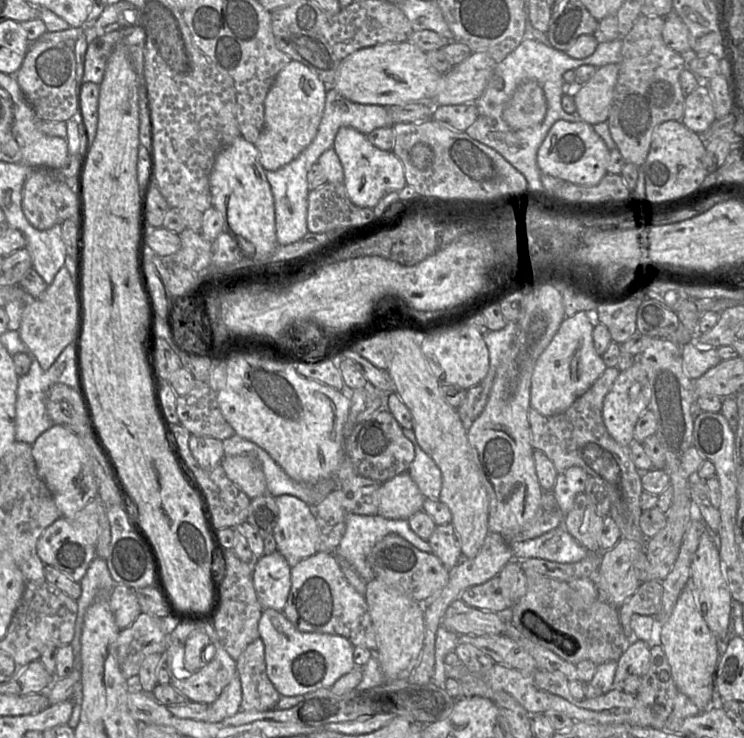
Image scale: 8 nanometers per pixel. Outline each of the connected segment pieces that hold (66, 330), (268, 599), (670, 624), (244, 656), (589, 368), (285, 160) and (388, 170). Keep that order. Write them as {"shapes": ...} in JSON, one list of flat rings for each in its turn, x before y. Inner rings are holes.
{"shapes":[[[65,267,58,271,53,282,38,298,11,301,4,310,8,317,7,331,19,332,28,352,42,370,48,370,63,350,78,339,82,306,78,286]],[[279,551,257,560,252,580,262,608,282,612,291,589,291,567]],[[690,582,681,591,671,615,661,623,659,639,678,691,686,695,698,707,699,712,710,708,713,705,715,670,720,657,717,637,710,632,697,608]],[[258,638,236,660,236,674,241,683,241,710,261,712,274,709,282,697,266,674,265,650]],[[596,312,565,317,550,344,536,361,531,377,530,407,544,417,567,410,607,369,593,343]],[[298,61,288,63,275,77,264,102,264,124,254,143,259,151,260,164,266,171,276,171,293,161,314,139,325,106,326,85,309,68]],[[341,127,334,139,332,149,343,167,343,184,350,200,362,208,374,208,387,194,399,192,406,186,401,161,392,151,375,147,364,135,351,127]]]}

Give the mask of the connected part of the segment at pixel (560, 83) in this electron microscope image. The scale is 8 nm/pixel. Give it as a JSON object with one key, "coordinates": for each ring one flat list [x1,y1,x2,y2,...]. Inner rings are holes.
{"coordinates":[[538,34,538,36,539,38,526,37,513,52,497,63,490,81,475,101,478,108,478,117,465,131,474,140,497,151,518,170,526,178,528,190,543,189,541,183,542,173,537,165,537,152,552,125,558,120,581,121,576,112,566,113,562,109,563,97,570,96,570,91,579,87,565,83,564,73,582,65,600,67,606,64,620,63,623,46,623,39,620,38,602,41,599,42,590,56,576,59,567,55,566,52,557,50,547,44,545,34],[527,80,535,80,543,88,547,101,547,113,544,120,538,125,515,130,504,120,503,112,517,87]]}

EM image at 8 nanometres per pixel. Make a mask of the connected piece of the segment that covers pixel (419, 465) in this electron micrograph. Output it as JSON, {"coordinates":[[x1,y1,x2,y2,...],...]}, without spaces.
{"coordinates":[[402,429,402,432,411,441,415,449,415,458,407,472,425,498,440,501,442,486,440,469,433,459,422,450,412,429]]}

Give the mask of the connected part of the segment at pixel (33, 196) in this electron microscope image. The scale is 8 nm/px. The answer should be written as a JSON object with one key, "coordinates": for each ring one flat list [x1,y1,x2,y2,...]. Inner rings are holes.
{"coordinates":[[33,168,22,191,22,210,29,223,38,230,47,230,65,220,73,219,75,227,81,225,81,197,77,183,66,182,59,170]]}

